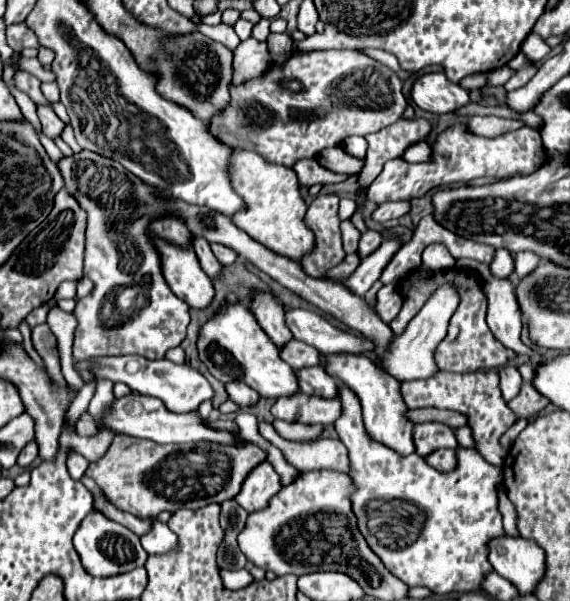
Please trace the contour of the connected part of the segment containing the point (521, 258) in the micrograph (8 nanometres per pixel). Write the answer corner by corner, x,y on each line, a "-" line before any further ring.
523,251
515,255
515,273
519,275
519,279
525,279
525,275
529,275
529,271
533,271
533,267
537,267
539,257
535,253

